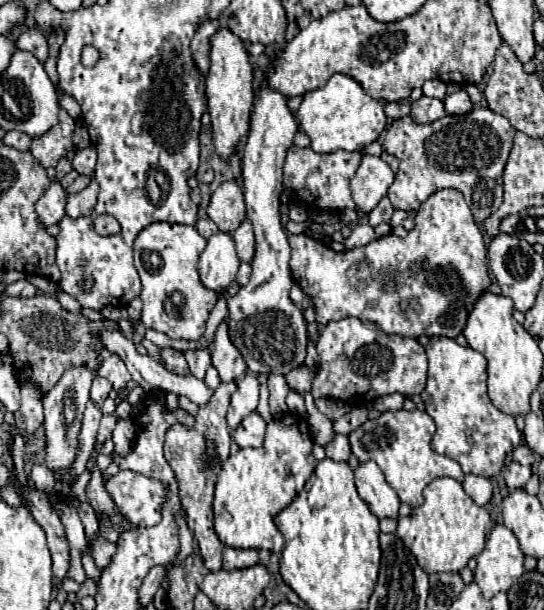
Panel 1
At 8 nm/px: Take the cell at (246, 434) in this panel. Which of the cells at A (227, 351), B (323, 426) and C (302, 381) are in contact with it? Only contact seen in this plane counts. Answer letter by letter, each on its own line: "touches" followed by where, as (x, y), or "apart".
A: apart
B: apart
C: apart

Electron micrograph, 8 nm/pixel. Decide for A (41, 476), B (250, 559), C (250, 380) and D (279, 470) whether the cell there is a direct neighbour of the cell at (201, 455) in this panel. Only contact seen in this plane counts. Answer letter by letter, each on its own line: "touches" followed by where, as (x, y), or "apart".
A: apart
B: touches (221, 556)
C: touches (228, 407)
D: touches (212, 503)

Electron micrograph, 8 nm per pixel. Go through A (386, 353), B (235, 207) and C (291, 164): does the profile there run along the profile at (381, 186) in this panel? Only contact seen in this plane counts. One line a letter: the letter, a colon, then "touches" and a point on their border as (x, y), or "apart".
A: apart
B: apart
C: touches (350, 181)

